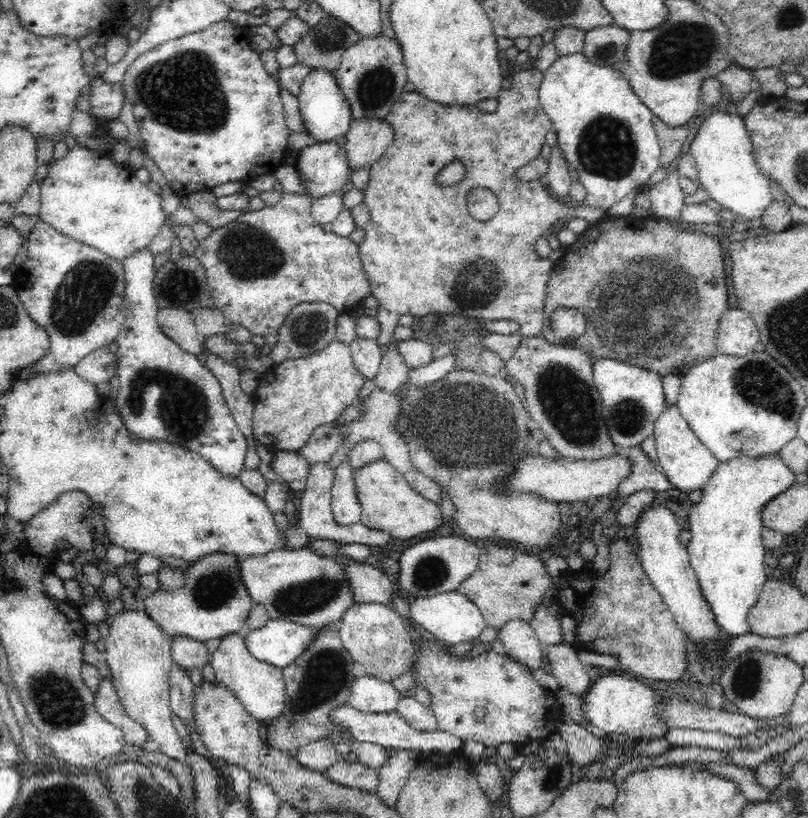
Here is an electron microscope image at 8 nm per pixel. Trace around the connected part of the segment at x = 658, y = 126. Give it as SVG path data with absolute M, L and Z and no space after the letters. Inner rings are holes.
M653 113L651 121L660 145L660 166L667 168L671 162L674 162L676 158L682 155L680 150L682 150L686 138L688 138L688 127L686 124L680 124L680 126L674 126L674 128L672 128L664 124L664 122Z

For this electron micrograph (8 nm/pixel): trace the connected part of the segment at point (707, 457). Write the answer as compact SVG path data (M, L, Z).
M670 405L661 412L655 422L653 435L657 464L670 481L670 486L680 492L689 494L693 490L700 490L719 465L714 455L694 435L694 431L688 426L676 405Z

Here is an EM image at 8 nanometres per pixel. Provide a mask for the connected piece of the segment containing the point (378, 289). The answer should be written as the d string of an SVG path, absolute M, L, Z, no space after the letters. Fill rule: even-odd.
M521 67L513 76L513 83L508 88L501 88L496 99L498 101L497 108L492 113L482 112L474 104L459 104L450 103L437 103L429 98L426 98L418 92L406 92L404 91L398 100L391 106L391 111L386 115L385 121L392 127L393 141L388 147L388 150L375 162L372 163L369 168L369 185L363 192L363 202L370 211L370 220L365 225L363 230L364 239L357 244L359 249L359 256L361 264L368 280L370 289L370 295L374 297L379 304L377 308L377 320L380 327L380 332L377 338L374 340L378 343L378 346L388 346L393 343L393 332L397 326L398 317L402 314L411 314L415 318L426 316L427 314L454 314L458 316L464 316L467 318L484 319L484 320L513 320L516 324L519 324L520 336L524 338L530 338L540 336L542 328L544 328L544 321L542 315L545 300L547 296L547 287L552 278L551 274L554 271L555 264L550 262L548 258L540 258L535 252L535 243L538 242L544 232L548 230L554 222L566 217L581 218L588 221L590 226L597 225L598 222L603 221L606 218L606 214L602 213L600 209L594 209L594 207L570 207L560 203L554 198L549 190L542 185L539 180L531 180L530 182L520 183L516 181L514 172L529 162L532 162L536 157L540 157L542 146L544 146L544 139L546 134L553 130L552 121L544 114L544 110L539 105L539 88L544 75L541 71L533 68ZM452 158L459 158L467 167L467 173L462 182L455 184L454 186L436 185L434 176L436 172L446 164L450 162ZM476 187L482 187L490 190L490 192L496 195L499 200L499 211L496 215L486 222L480 222L475 220L469 213L467 202L467 194Z

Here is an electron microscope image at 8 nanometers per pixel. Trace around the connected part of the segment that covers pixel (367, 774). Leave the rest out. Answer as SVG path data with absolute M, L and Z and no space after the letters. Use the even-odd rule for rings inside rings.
M344 758L336 766L325 771L325 776L338 786L357 788L374 793L378 787L378 772L360 765L357 761L347 762Z

